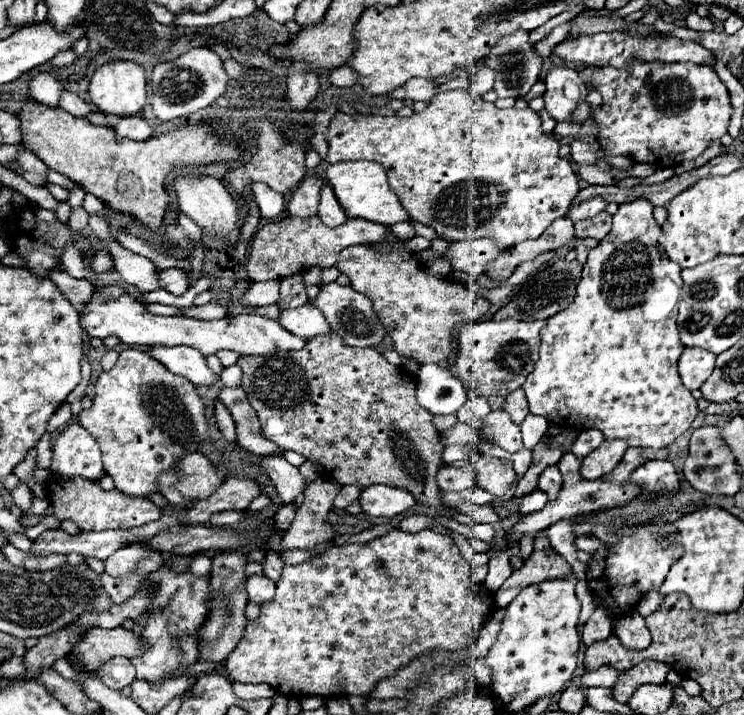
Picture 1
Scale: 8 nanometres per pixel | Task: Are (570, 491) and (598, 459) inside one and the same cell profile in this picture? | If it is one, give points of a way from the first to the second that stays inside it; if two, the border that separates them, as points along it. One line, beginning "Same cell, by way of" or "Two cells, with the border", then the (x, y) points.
Two cells, with the border (582, 459), (580, 467), (581, 478), (590, 481), (595, 481), (599, 479)

